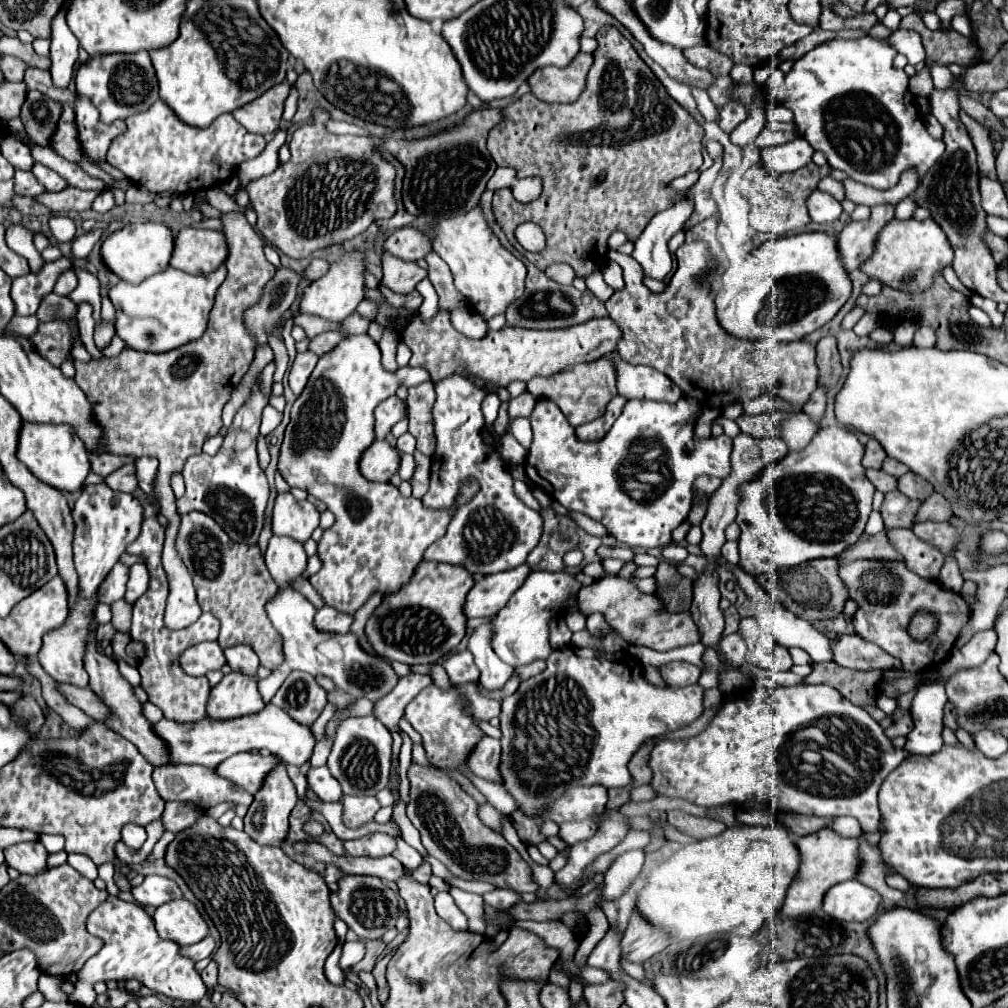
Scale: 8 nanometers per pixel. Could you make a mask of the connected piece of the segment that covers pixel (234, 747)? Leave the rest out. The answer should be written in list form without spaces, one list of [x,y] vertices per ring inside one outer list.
[[[267,705],[263,711],[255,715],[247,715],[243,719],[231,719],[231,721],[203,719],[197,723],[175,723],[169,719],[161,719],[155,725],[155,731],[163,741],[167,741],[171,761],[175,765],[195,763],[203,767],[217,767],[219,763],[223,763],[227,757],[235,753],[269,749],[281,761],[301,767],[303,763],[309,763],[315,747],[315,737],[311,733],[311,727],[303,727],[301,723],[295,723],[295,719],[291,719],[283,709],[275,705]]]

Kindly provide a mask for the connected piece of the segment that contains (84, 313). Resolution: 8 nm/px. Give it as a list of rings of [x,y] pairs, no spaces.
[[[81,303],[79,305],[79,313],[77,313],[77,321],[79,321],[79,331],[81,331],[81,339],[87,347],[87,351],[93,355],[93,359],[103,359],[101,351],[95,347],[95,341],[93,341],[93,325],[95,325],[95,319],[93,319],[93,309],[89,303]]]

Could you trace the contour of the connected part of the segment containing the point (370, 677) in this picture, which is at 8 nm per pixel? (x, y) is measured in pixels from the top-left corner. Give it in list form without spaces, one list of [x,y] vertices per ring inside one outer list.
[[[287,587],[277,589],[275,597],[267,601],[265,611],[267,611],[267,617],[271,619],[273,627],[283,637],[283,653],[285,653],[285,661],[267,677],[267,683],[259,683],[259,695],[263,695],[265,705],[273,699],[277,687],[283,683],[283,679],[293,669],[299,669],[299,671],[305,671],[311,675],[325,675],[345,693],[349,693],[353,697],[367,697],[371,701],[381,699],[397,685],[399,677],[393,673],[389,661],[367,655],[359,647],[357,637],[353,633],[327,635],[327,633],[315,631],[315,627],[313,627],[315,607],[299,591],[287,589]]]

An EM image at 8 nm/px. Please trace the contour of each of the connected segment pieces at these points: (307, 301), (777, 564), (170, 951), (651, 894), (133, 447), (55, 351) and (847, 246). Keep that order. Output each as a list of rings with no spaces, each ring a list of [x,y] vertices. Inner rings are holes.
[[[353,249],[347,251],[341,259],[333,261],[333,265],[327,269],[327,273],[313,281],[305,291],[301,299],[301,313],[309,315],[319,315],[329,321],[345,321],[355,307],[363,301],[365,297],[365,251],[363,249]]]
[[[827,427],[819,429],[813,441],[803,451],[791,451],[783,461],[769,465],[749,483],[739,487],[737,505],[737,525],[741,529],[739,543],[739,567],[749,575],[771,573],[771,569],[789,569],[805,561],[819,557],[837,557],[849,545],[859,541],[865,523],[871,513],[871,499],[875,487],[865,477],[861,467],[863,445],[857,435],[847,427]]]
[[[107,897],[87,919],[87,931],[105,941],[103,949],[87,959],[87,963],[77,971],[77,981],[73,993],[69,993],[67,1001],[79,1003],[83,1007],[91,1007],[95,1003],[93,985],[97,981],[127,981],[139,979],[145,987],[155,991],[157,995],[165,995],[169,999],[199,1003],[207,989],[195,971],[191,959],[179,955],[179,945],[173,941],[165,941],[157,935],[153,919],[145,913],[145,909],[137,903],[127,903],[117,897]]]
[[[783,825],[729,827],[721,835],[685,845],[671,859],[653,869],[647,877],[647,885],[639,893],[637,907],[647,921],[665,929],[675,939],[693,939],[723,931],[753,935],[767,919],[779,915],[787,889],[797,875],[799,863],[799,849]]]
[[[239,211],[223,213],[221,223],[223,223],[223,233],[229,243],[229,257],[225,261],[227,279],[223,281],[223,285],[219,287],[219,291],[215,295],[215,305],[211,309],[209,327],[199,341],[187,343],[179,349],[173,349],[173,351],[161,353],[161,355],[141,353],[141,351],[125,347],[117,357],[103,359],[103,361],[83,363],[77,359],[71,359],[75,365],[75,373],[77,373],[77,385],[89,395],[89,401],[93,403],[93,409],[95,409],[95,417],[105,431],[105,441],[107,441],[105,453],[135,455],[135,457],[149,455],[149,457],[159,459],[159,475],[155,481],[155,491],[159,497],[161,515],[165,515],[169,519],[169,527],[165,531],[165,549],[163,549],[163,569],[165,569],[167,581],[169,581],[169,599],[167,599],[167,609],[165,609],[165,627],[167,629],[185,629],[191,623],[195,623],[195,619],[199,619],[199,615],[201,615],[201,607],[195,597],[195,587],[191,583],[191,575],[183,567],[183,561],[179,559],[179,555],[175,551],[175,533],[179,527],[179,513],[175,507],[175,495],[171,491],[169,479],[173,473],[183,471],[187,457],[201,453],[205,435],[219,433],[219,429],[223,425],[221,409],[233,393],[231,379],[233,379],[233,375],[243,377],[249,371],[251,359],[255,357],[255,341],[251,339],[251,335],[247,333],[247,329],[243,327],[243,321],[241,321],[243,311],[249,305],[259,301],[263,285],[275,275],[275,267],[265,259],[265,253],[263,253],[265,241],[247,223],[243,213],[239,213]]]
[[[59,321],[41,323],[37,333],[31,335],[29,341],[43,359],[59,367],[69,357],[73,343],[73,329],[67,323],[59,323]]]
[[[875,205],[871,207],[871,217],[865,221],[855,221],[843,227],[839,233],[839,251],[841,261],[847,271],[859,269],[873,253],[875,239],[879,231],[895,217],[893,205]]]

